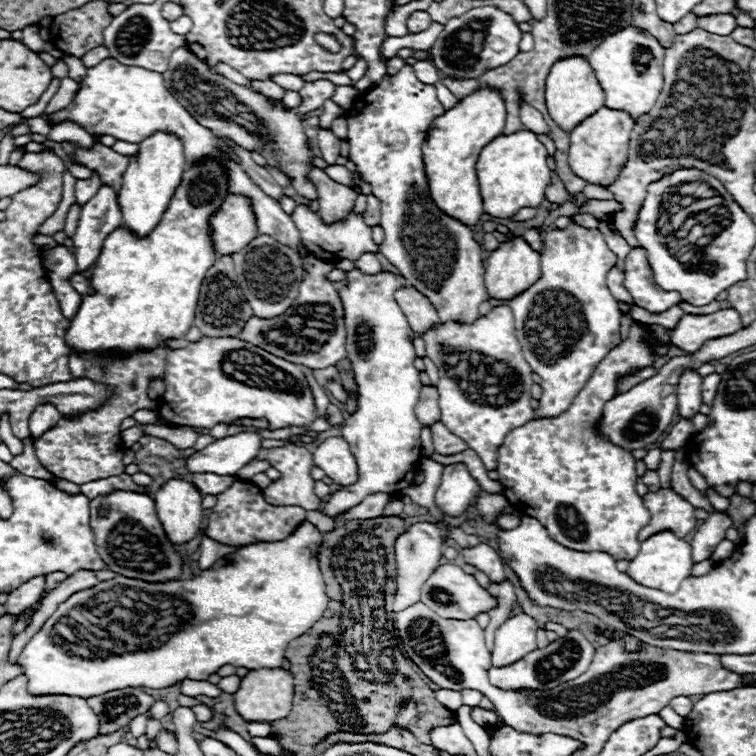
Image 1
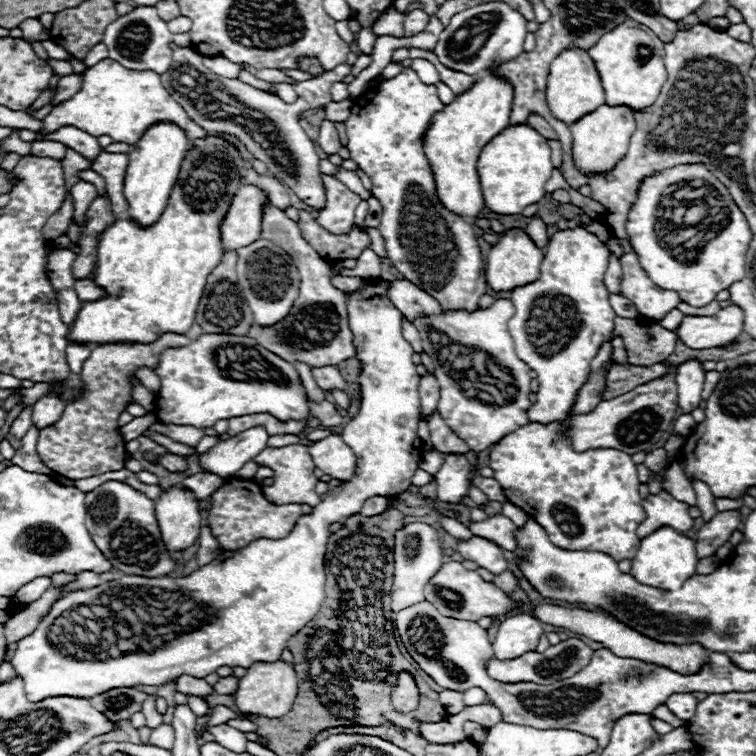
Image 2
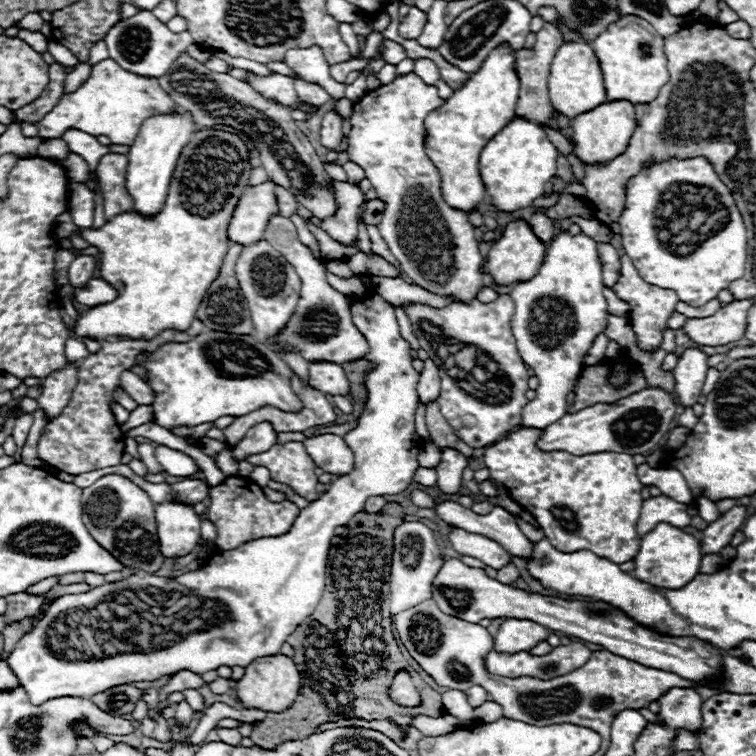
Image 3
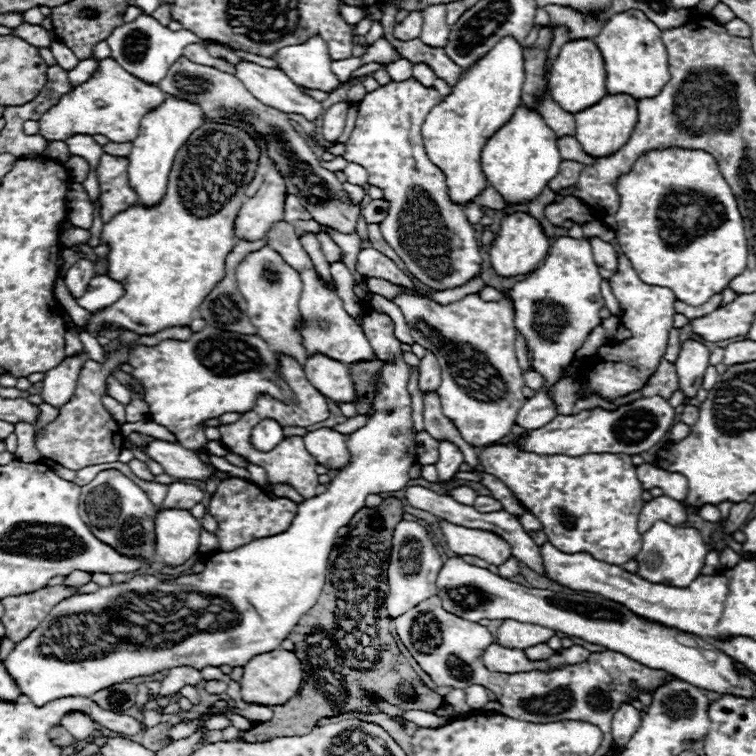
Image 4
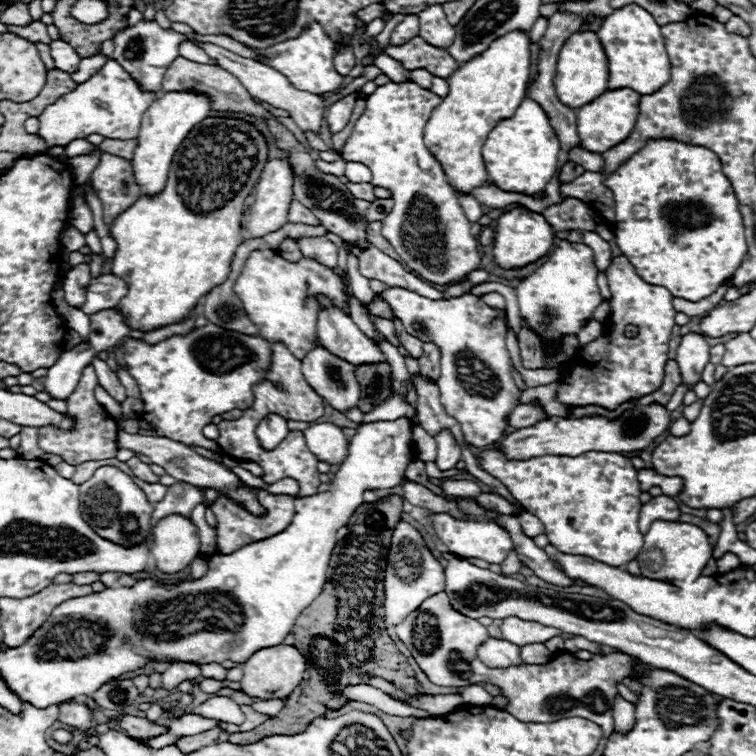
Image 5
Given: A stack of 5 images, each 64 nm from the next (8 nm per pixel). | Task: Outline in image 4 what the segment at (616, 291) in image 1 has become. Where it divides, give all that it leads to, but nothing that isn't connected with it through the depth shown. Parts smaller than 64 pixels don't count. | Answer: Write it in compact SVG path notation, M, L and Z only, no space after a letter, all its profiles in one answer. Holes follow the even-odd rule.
M588 238L588 242L592 244L592 250L594 250L594 260L598 264L598 270L600 270L600 276L610 280L610 276L614 274L616 270L616 264L618 264L618 258L616 258L616 252L614 248L600 240L600 238Z

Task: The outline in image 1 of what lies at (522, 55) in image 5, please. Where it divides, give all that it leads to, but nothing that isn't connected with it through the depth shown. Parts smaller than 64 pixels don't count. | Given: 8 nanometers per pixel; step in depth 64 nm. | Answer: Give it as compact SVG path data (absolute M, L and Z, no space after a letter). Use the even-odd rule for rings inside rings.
M482 86L474 94L462 98L454 108L434 118L434 124L428 130L422 154L430 178L430 194L434 194L434 202L438 202L440 210L446 210L446 214L452 214L452 218L458 218L468 226L478 224L480 214L484 212L476 180L476 158L488 142L502 134L504 124L506 104L502 94L496 88Z

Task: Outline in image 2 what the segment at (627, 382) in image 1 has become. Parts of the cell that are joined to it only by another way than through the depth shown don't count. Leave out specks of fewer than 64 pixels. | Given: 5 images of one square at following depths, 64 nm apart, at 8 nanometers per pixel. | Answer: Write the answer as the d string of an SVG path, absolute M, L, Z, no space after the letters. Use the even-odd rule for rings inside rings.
M614 364L606 372L606 388L602 394L602 400L612 400L616 396L622 396L654 378L660 378L668 372L670 364L656 364L650 368L630 366L630 364Z

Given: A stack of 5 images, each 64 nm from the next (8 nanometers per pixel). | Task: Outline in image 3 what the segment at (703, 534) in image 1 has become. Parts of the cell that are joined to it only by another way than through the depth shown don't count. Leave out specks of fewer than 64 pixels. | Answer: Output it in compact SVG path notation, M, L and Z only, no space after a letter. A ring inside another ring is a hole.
M734 506L718 520L710 522L704 528L702 536L702 552L704 554L718 554L726 544L730 544L734 532L742 528L746 520L746 506Z

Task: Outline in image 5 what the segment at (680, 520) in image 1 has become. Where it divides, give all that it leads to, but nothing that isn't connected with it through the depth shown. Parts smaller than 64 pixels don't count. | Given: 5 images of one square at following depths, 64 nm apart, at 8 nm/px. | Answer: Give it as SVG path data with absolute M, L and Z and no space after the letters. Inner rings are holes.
M660 494L660 496L652 498L648 504L642 504L638 528L642 534L646 534L648 528L652 526L652 522L656 522L656 520L678 520L678 516L680 516L680 508L678 508L676 500Z

